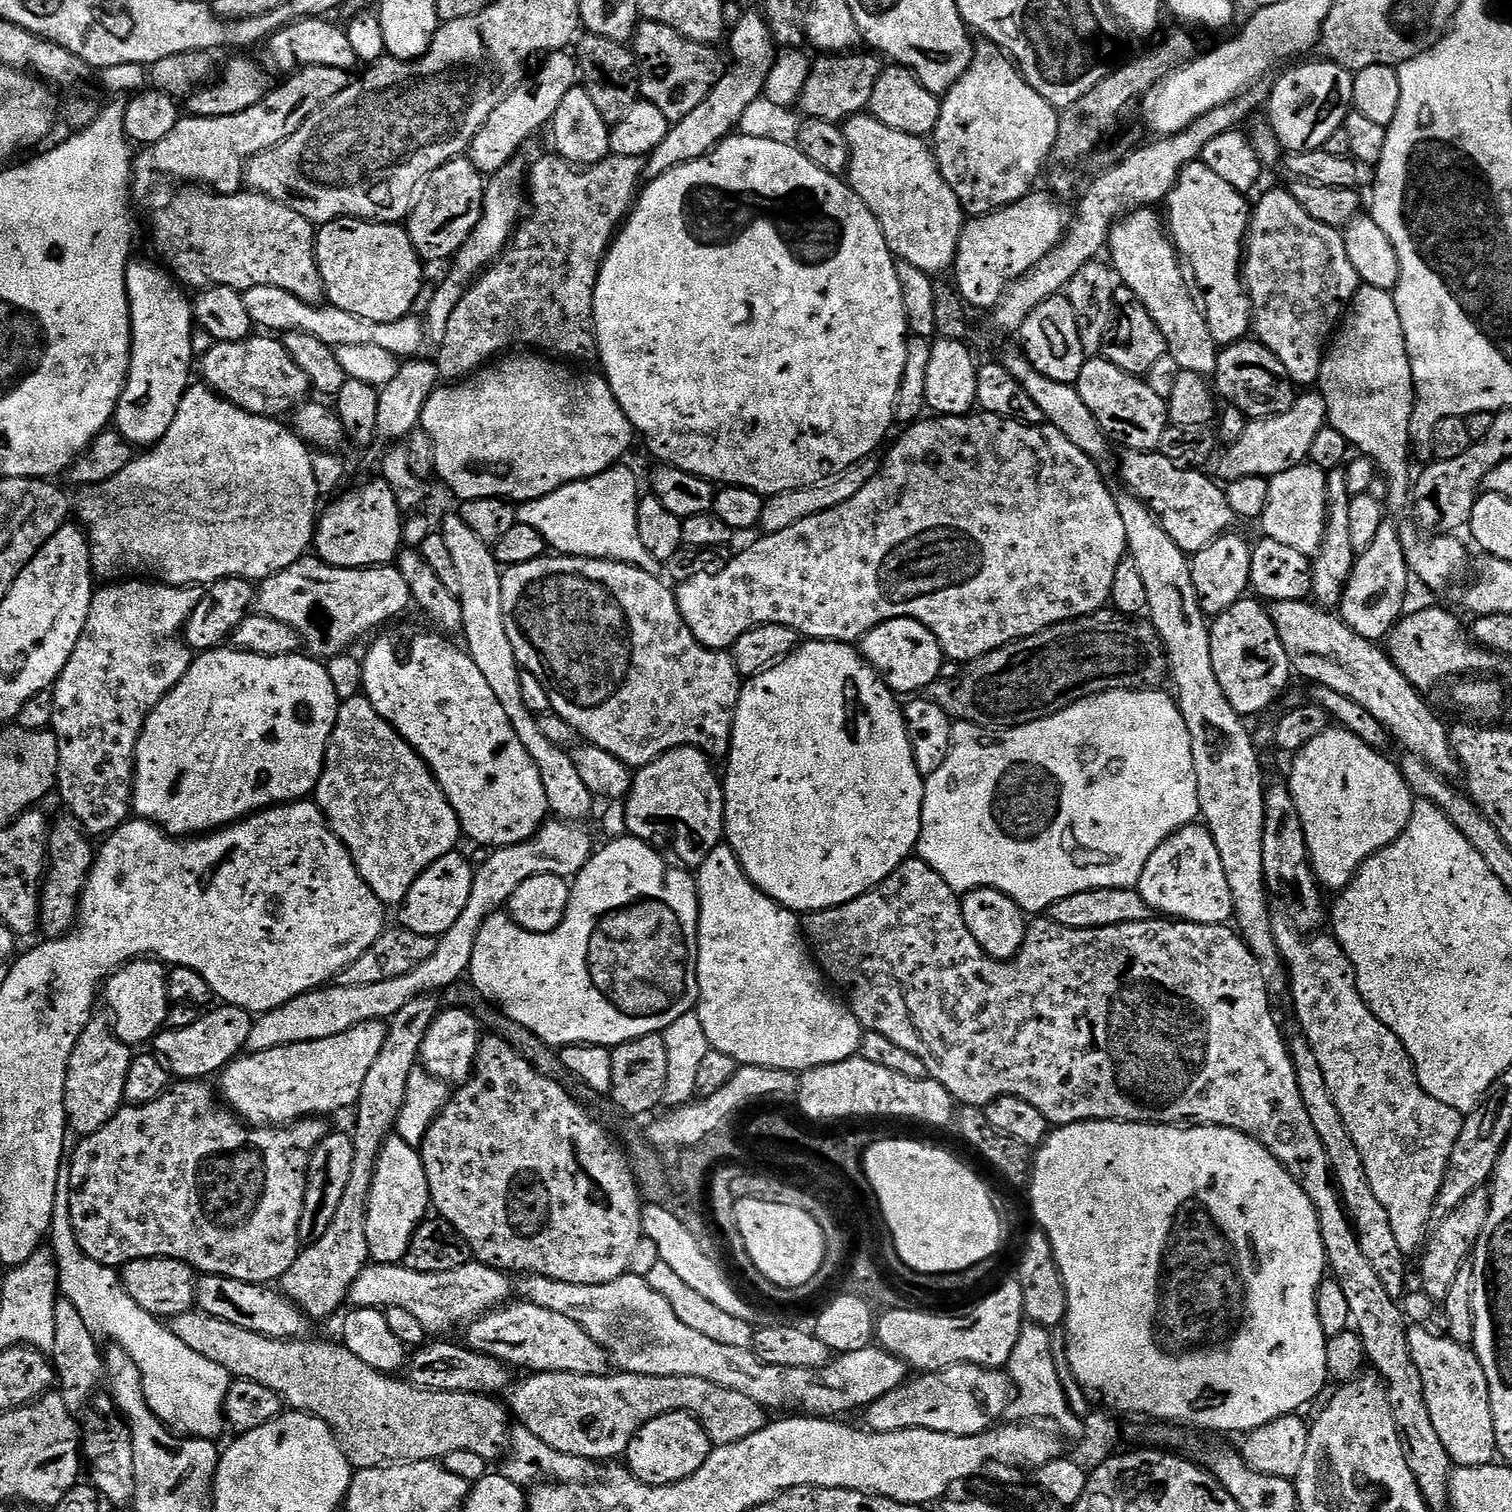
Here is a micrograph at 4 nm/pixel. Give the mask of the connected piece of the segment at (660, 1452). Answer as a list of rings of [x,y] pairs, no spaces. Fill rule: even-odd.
[[[667,1412],[650,1422],[646,1422],[646,1426],[642,1426],[638,1430],[638,1434],[634,1434],[626,1453],[626,1467],[643,1484],[662,1488],[667,1484],[682,1482],[693,1476],[698,1470],[702,1470],[702,1462],[706,1462],[713,1447],[713,1442],[706,1434],[706,1430],[702,1430],[702,1426],[693,1416],[685,1412]]]

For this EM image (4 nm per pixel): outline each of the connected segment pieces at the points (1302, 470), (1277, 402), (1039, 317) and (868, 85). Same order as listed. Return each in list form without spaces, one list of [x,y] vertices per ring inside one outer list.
[[[1311,462],[1286,470],[1268,480],[1266,510],[1262,517],[1263,535],[1274,542],[1282,542],[1298,554],[1315,557],[1324,541],[1324,526],[1328,523],[1328,477]]]
[[[1255,338],[1235,340],[1217,351],[1214,388],[1221,401],[1226,400],[1224,402],[1254,420],[1264,420],[1290,410],[1298,395],[1297,385],[1293,384],[1290,374],[1286,374],[1286,366],[1282,366],[1282,362]]]
[[[1067,295],[1052,296],[1024,319],[1019,339],[1024,339],[1023,355],[1028,357],[1043,376],[1054,382],[1075,385],[1086,359],[1082,342],[1078,342],[1078,322],[1074,318],[1074,306],[1070,306]]]
[[[868,50],[817,55],[812,60],[812,72],[800,95],[799,111],[813,120],[843,125],[845,120],[861,115],[868,108],[874,94],[874,82],[878,82],[881,71],[881,57]]]

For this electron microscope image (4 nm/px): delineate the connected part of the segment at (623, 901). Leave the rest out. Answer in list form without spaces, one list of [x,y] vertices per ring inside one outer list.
[[[629,834],[620,840],[608,840],[605,848],[593,851],[586,866],[574,877],[571,885],[572,893],[566,910],[566,918],[552,932],[538,934],[527,932],[518,926],[508,915],[507,911],[497,910],[487,916],[482,922],[482,930],[478,930],[478,938],[474,938],[474,954],[470,969],[470,982],[487,1000],[492,1001],[501,1012],[508,1015],[518,1026],[526,1026],[542,1042],[552,1045],[559,1050],[571,1044],[597,1044],[603,1048],[614,1049],[620,1044],[637,1040],[643,1036],[654,1036],[663,1033],[670,1022],[682,1018],[682,1014],[693,1011],[699,998],[698,974],[696,959],[698,958],[698,922],[700,921],[700,903],[696,897],[695,879],[685,869],[673,866],[657,849],[645,840],[637,840]]]

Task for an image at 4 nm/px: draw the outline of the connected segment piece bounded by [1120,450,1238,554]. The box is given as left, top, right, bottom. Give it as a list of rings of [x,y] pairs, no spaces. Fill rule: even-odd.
[[[1158,450],[1155,452],[1125,451],[1123,455],[1124,457],[1120,460],[1120,476],[1124,479],[1123,487],[1137,496],[1153,512],[1162,530],[1166,530],[1166,534],[1170,534],[1170,538],[1178,542],[1178,546],[1184,553],[1195,554],[1210,542],[1223,536],[1225,532],[1233,531],[1232,523],[1237,523],[1238,517],[1234,514],[1234,510],[1230,510],[1230,502],[1226,502],[1224,488],[1215,479],[1212,481],[1207,476],[1207,471],[1181,468],[1179,464],[1170,462],[1170,458],[1166,458]]]

